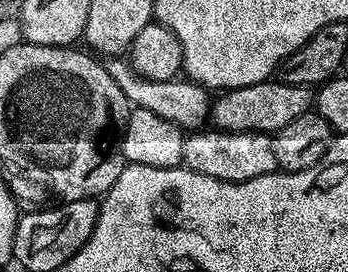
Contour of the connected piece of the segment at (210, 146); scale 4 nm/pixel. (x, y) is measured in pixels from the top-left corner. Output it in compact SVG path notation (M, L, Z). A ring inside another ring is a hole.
M203 128L184 137L183 166L201 176L213 176L226 182L253 180L257 176L273 174L279 170L272 135L254 132L233 134L230 130L214 128Z

